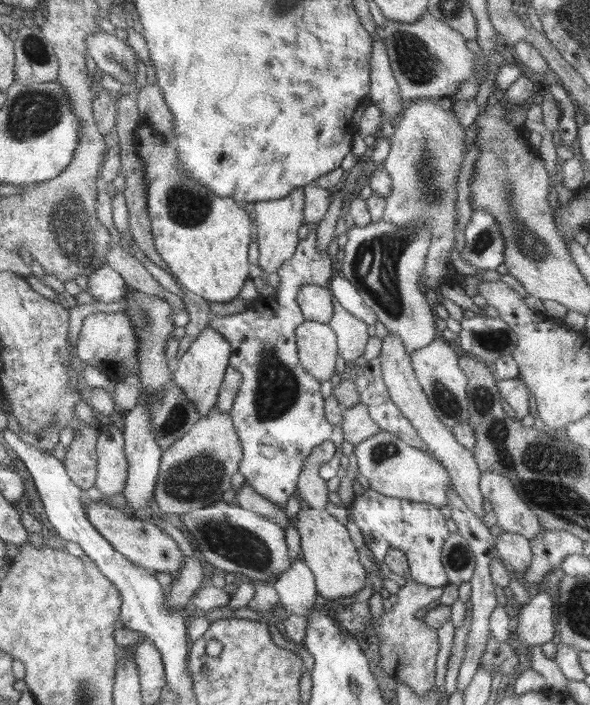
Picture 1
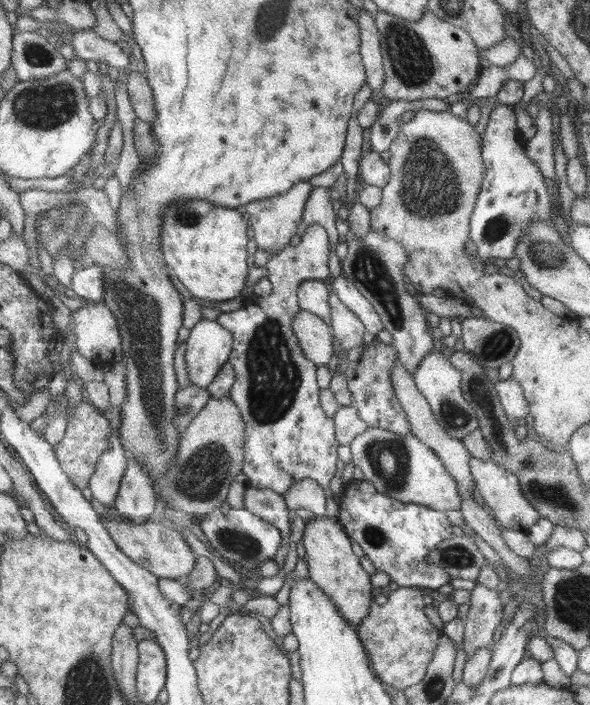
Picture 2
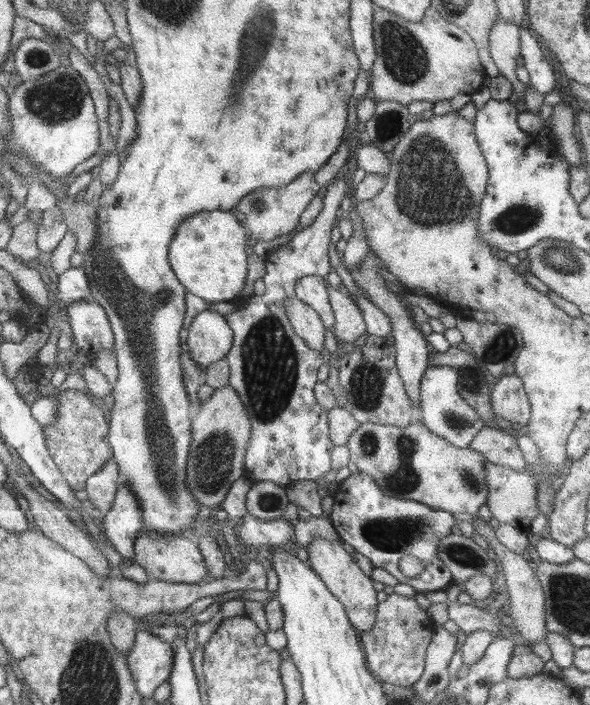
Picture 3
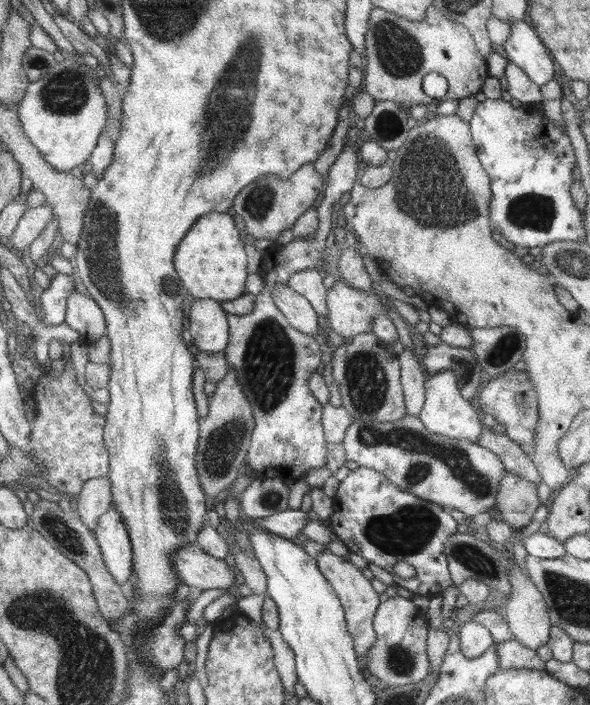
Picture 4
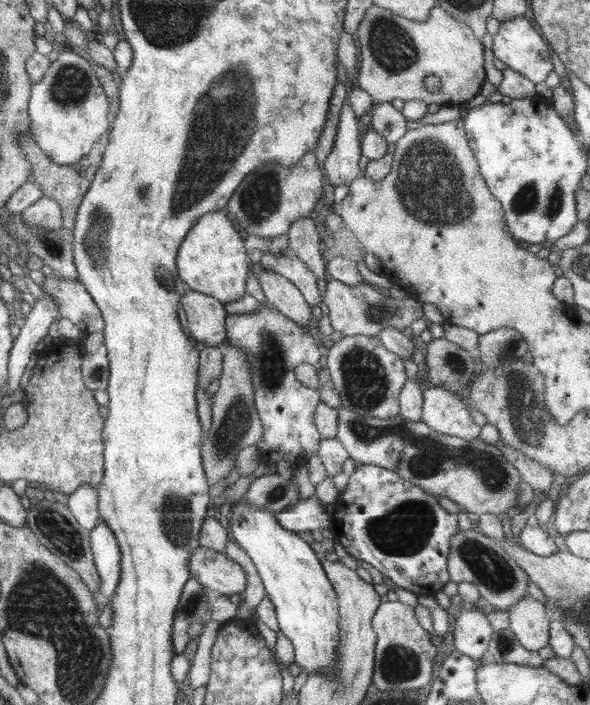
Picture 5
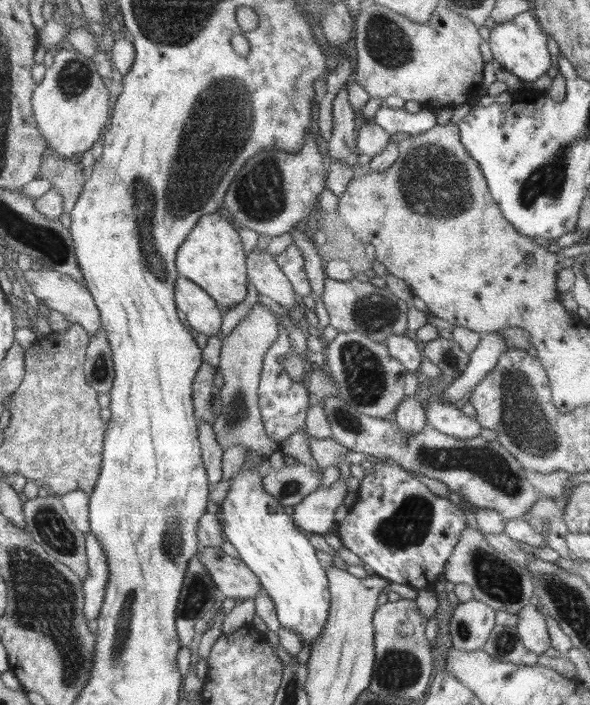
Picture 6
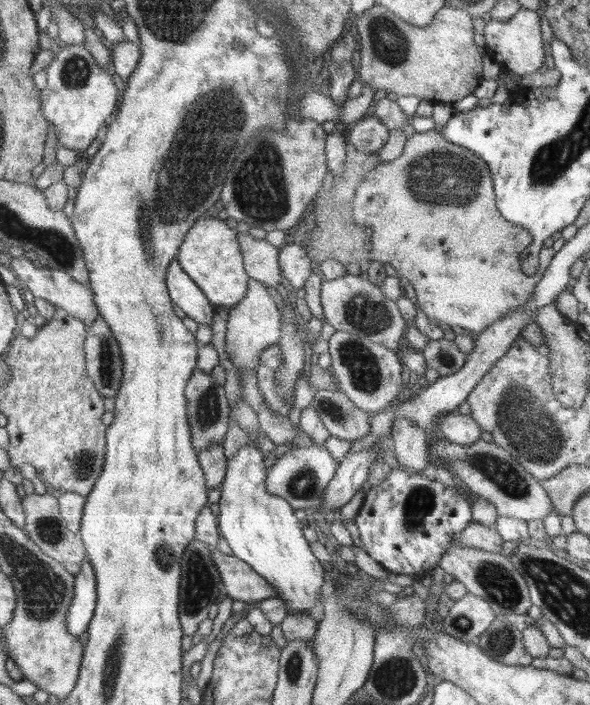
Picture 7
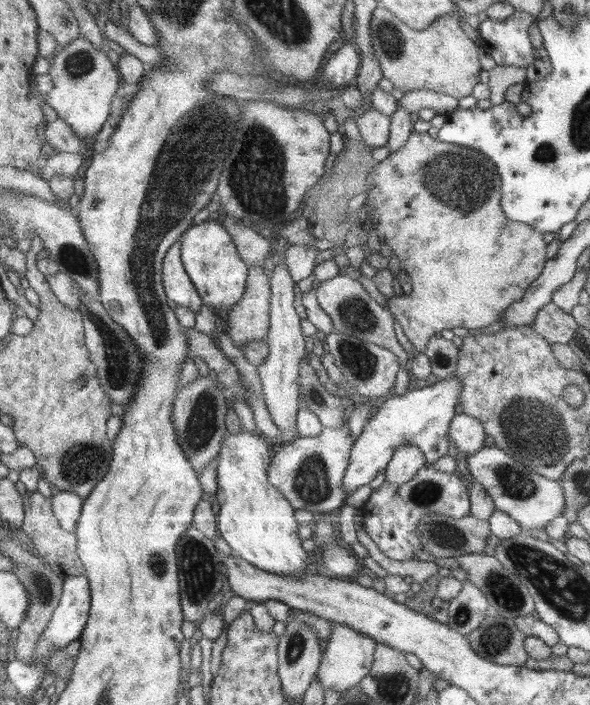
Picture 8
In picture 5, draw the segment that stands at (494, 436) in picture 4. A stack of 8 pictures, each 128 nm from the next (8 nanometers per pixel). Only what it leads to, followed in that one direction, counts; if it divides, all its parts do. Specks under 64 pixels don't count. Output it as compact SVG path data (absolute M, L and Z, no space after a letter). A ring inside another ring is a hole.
M500 441L496 446L501 448L502 453L513 467L518 469L522 481L526 482L534 491L548 493L553 488L555 474L551 470L543 468L540 464L534 462L534 460L528 459L524 454L506 447Z

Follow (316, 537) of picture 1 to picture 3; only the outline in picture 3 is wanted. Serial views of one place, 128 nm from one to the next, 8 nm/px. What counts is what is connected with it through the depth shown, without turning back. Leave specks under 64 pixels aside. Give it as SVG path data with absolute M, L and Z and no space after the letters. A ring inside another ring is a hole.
M312 538L307 547L309 553L308 564L324 581L326 588L344 605L351 625L360 634L372 630L376 622L378 598L374 590L374 581L367 576L354 562L353 558L344 550L340 538L328 542L324 538Z

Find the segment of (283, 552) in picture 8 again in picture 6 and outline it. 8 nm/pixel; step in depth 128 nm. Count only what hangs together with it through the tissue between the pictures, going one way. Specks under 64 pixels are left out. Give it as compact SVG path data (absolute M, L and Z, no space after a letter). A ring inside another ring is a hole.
M243 466L230 484L230 490L220 506L219 513L224 520L225 541L234 546L238 557L258 577L260 585L270 595L280 626L298 633L298 636L302 637L304 646L312 646L326 625L326 617L330 609L329 582L323 564L316 556L317 551L304 532L294 524L292 515L286 513L285 506L264 489L263 478L256 468L250 469L250 466Z

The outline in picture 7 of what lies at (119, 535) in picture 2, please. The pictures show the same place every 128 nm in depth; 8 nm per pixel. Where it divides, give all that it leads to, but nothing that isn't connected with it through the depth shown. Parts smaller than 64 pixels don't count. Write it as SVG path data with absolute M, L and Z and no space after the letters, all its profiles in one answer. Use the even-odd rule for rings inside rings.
M216 548L211 554L220 579L225 584L227 596L234 601L255 604L266 598L278 598L276 589L240 558L219 552Z

